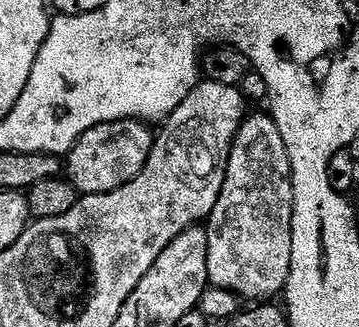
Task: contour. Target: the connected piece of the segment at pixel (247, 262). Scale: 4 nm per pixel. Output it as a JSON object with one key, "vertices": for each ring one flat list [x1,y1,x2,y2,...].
{"vertices":[[266,112,244,117,235,136,227,164,226,179,217,207,233,209,227,222,212,232,209,241,209,283,216,289,227,289,244,300,265,301,286,288,292,265,293,187,292,163,285,139,277,123]]}

